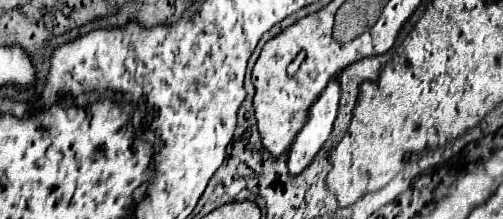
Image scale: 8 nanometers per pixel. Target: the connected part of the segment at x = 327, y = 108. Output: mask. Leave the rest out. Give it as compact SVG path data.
M330 80L326 90L312 106L308 122L304 124L304 128L300 130L288 152L288 170L292 176L304 172L304 168L312 162L312 158L328 140L332 132L332 124L336 120L338 100L340 100L340 86L336 80Z

